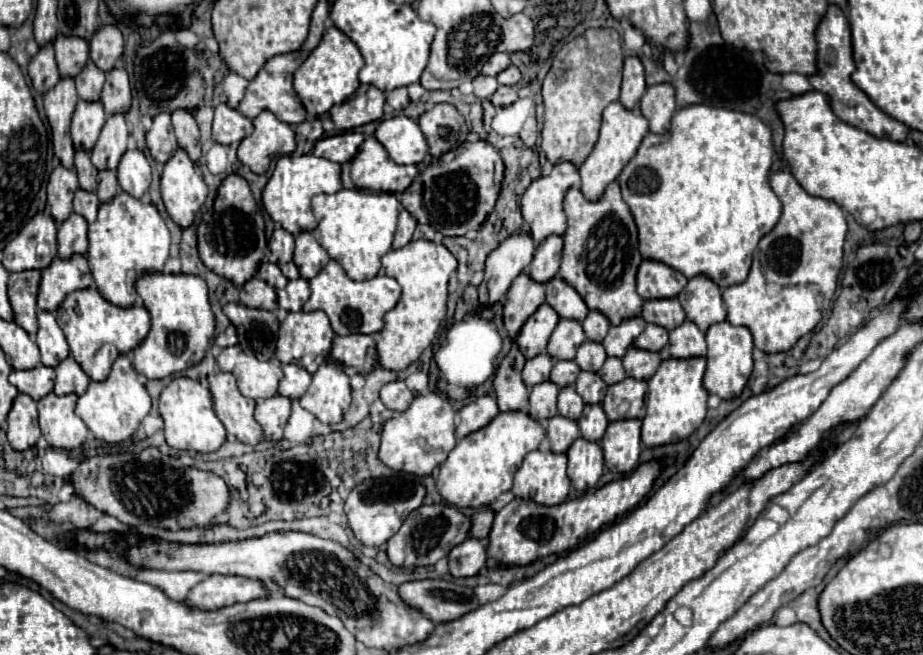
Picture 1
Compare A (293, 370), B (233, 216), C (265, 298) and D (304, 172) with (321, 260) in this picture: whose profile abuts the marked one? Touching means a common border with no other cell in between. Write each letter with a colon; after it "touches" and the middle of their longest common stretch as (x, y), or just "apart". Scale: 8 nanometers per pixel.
A: apart
B: apart
C: apart
D: touches (302, 232)

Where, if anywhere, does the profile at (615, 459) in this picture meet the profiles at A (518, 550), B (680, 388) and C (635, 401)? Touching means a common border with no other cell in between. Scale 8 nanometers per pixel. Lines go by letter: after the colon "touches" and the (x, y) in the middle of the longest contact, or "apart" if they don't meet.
A: touches (633, 470)
B: touches (639, 433)
C: touches (626, 418)

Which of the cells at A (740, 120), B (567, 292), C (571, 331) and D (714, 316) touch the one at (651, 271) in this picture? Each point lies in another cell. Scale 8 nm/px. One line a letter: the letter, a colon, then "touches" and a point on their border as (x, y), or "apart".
A: touches (668, 266)
B: apart
C: apart
D: touches (682, 289)

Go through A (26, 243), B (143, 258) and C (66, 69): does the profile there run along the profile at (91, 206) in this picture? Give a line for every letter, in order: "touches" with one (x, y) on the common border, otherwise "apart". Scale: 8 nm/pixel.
A: apart
B: touches (96, 217)
C: apart

